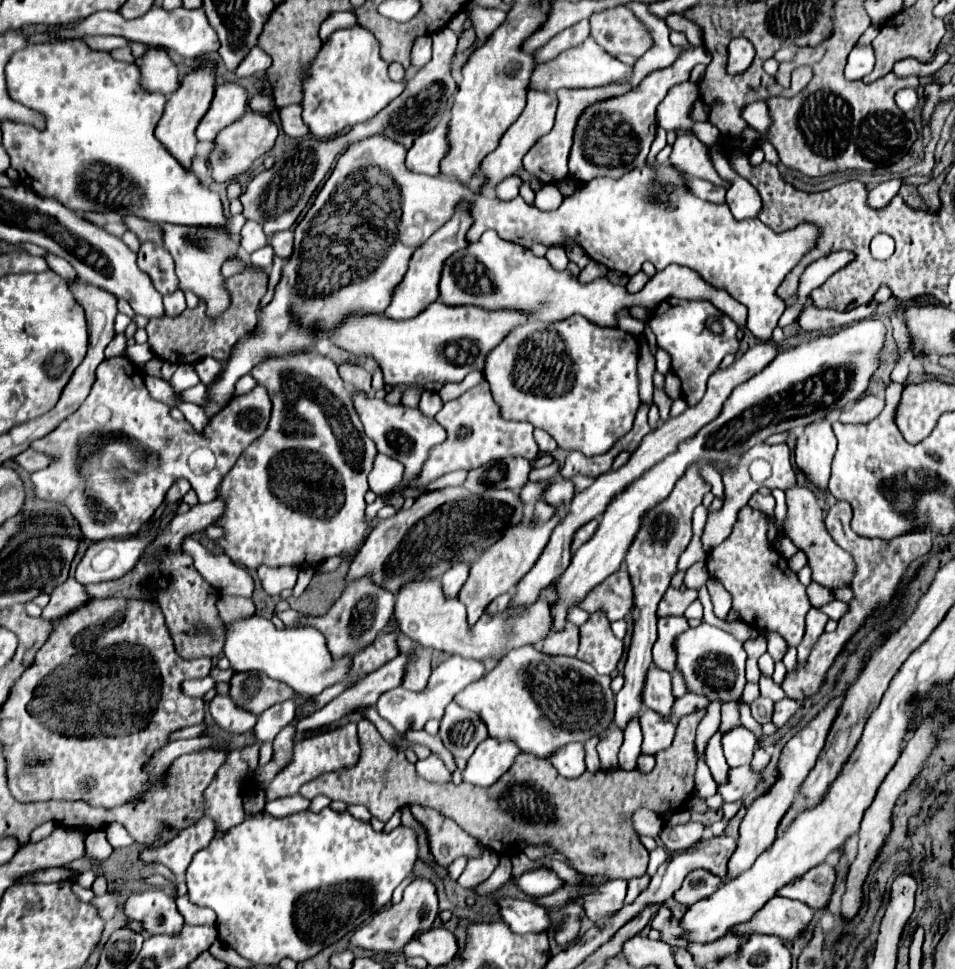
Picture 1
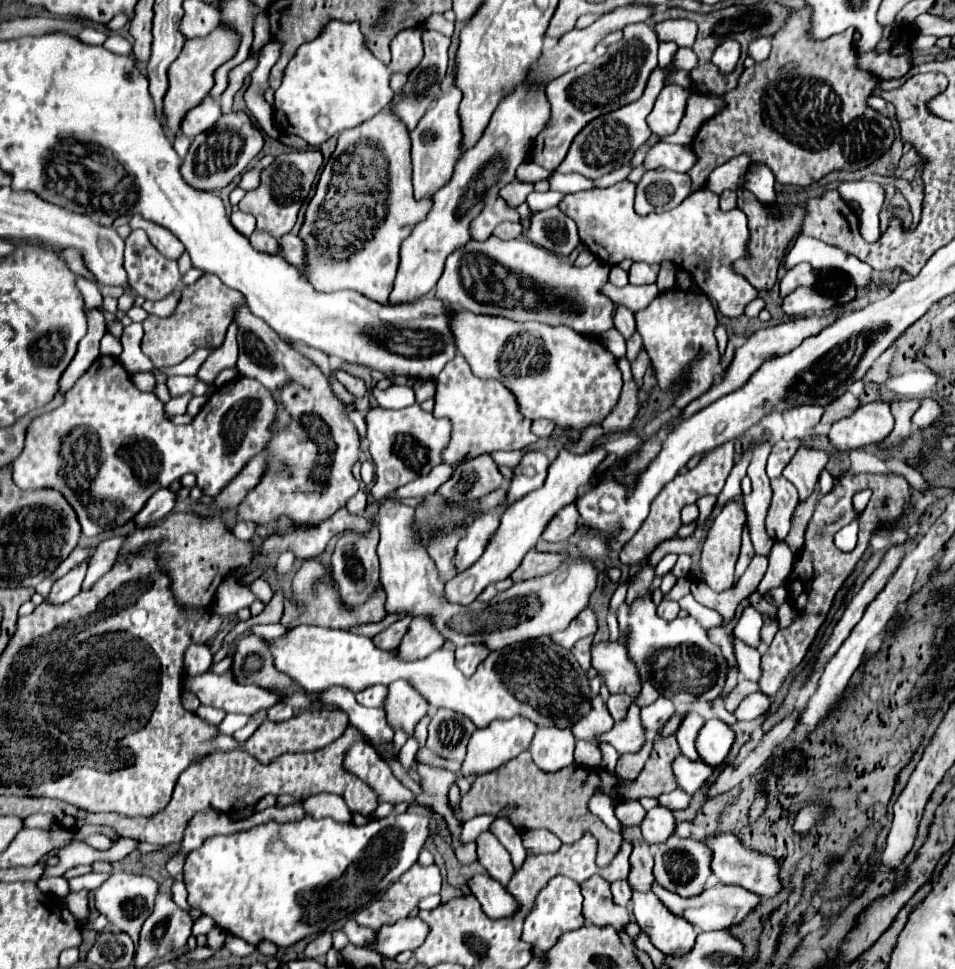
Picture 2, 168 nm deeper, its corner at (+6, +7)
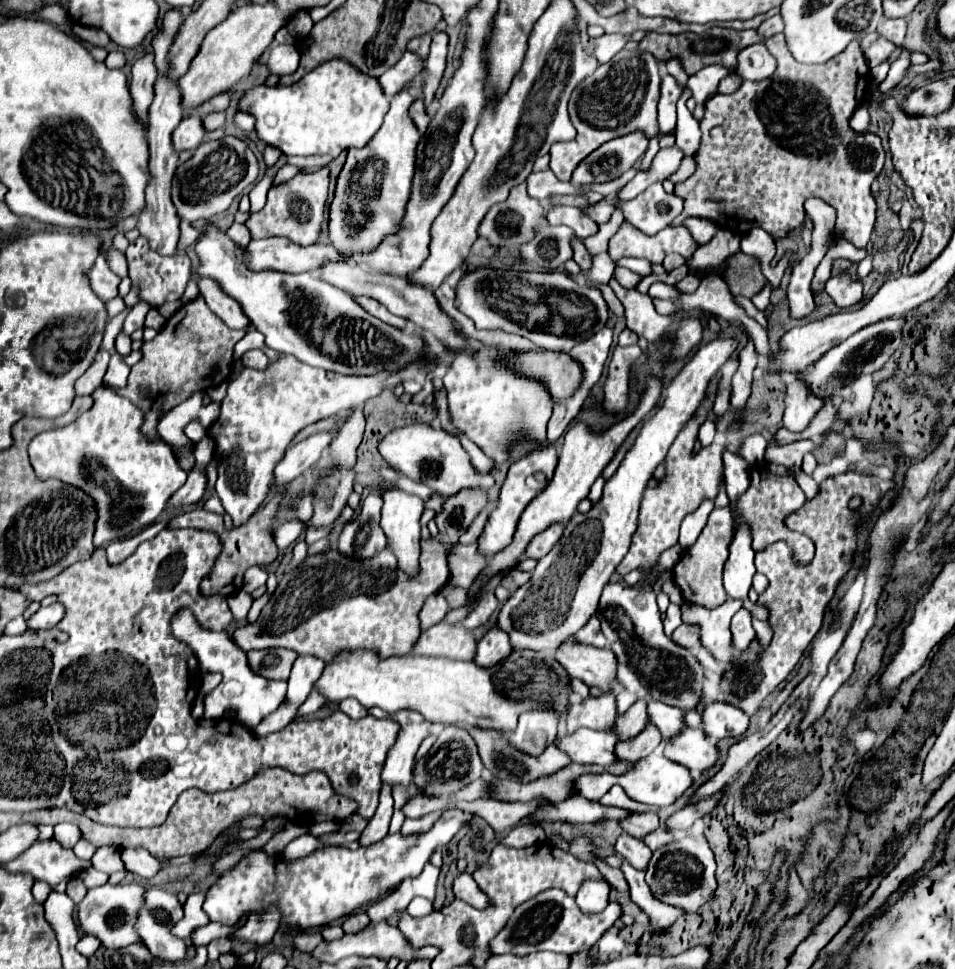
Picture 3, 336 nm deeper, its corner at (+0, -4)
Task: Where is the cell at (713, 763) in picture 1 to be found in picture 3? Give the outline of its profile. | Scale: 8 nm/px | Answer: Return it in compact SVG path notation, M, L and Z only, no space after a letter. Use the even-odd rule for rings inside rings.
M650 700L648 702L648 716L650 716L650 722L660 728L664 740L678 736L686 728L686 722L684 722L686 712L680 708L662 704L662 702Z

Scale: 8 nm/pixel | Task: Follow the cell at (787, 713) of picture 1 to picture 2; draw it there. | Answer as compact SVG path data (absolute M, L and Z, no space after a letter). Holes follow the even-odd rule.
M756 691L756 693L742 699L738 709L734 711L734 717L738 721L752 721L752 719L764 715L768 711L768 707L770 707L770 697Z

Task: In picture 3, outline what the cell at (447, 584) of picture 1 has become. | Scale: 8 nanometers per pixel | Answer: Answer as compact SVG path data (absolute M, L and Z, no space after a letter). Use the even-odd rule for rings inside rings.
M550 444L550 446L536 448L534 452L530 452L528 456L524 456L522 460L518 460L518 462L514 462L510 466L508 476L504 480L504 486L500 490L498 508L490 514L490 518L486 522L486 528L484 528L482 536L478 538L478 554L490 558L496 552L504 550L512 542L512 536L514 536L514 530L516 530L516 524L518 524L520 514L536 498L536 494L540 494L546 488L546 484L552 480L554 470L556 470L556 464L558 464L556 448ZM536 472L542 472L542 474L536 474Z

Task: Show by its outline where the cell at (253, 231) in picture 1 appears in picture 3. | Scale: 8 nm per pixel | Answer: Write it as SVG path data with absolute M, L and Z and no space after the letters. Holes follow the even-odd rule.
M234 222L234 224L226 230L226 234L228 234L232 240L236 240L238 244L242 244L242 246L248 246L248 242L252 240L248 228L246 228L244 224L238 224L238 222Z

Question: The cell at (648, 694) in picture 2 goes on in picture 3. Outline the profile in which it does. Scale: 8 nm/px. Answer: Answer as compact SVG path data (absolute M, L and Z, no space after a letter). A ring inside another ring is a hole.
M636 700L628 712L624 716L618 716L616 718L616 724L614 724L614 732L620 732L618 736L624 740L624 738L632 738L636 736L638 732L642 732L648 724L648 714L646 714L646 700Z

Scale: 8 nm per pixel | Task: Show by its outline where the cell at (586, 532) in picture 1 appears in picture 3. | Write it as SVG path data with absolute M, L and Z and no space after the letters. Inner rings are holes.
M550 524L542 534L532 538L532 542L528 544L526 556L534 560L540 560L542 556L546 556L546 552L550 552L560 542L560 532L564 532L564 524Z

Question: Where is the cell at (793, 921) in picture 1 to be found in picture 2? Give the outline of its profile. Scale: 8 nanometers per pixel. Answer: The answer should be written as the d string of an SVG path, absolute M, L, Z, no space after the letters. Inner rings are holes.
M652 883L652 889L650 889L674 915L686 919L688 923L694 925L696 931L716 931L716 929L730 929L734 923L740 923L758 903L760 903L760 897L742 889L742 887L736 887L736 885L724 885L724 883L716 883L714 887L706 889L704 893L700 893L698 897L690 897L690 899L682 899L678 897L676 893L670 893L666 889L662 889L658 883Z

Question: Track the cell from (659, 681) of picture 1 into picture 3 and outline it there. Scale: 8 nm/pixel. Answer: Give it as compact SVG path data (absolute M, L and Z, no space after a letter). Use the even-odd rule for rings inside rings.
M568 638L556 652L556 660L570 676L584 680L588 686L598 686L608 692L618 676L616 654L610 648L592 648Z

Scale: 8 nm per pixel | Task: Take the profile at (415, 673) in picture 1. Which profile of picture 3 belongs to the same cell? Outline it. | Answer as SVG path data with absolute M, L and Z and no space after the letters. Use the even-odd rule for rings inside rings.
M370 708L370 714L376 718L388 718L400 724L400 732L396 736L396 744L388 750L388 760L382 770L382 782L394 784L410 784L412 778L412 760L422 744L422 740L430 734L432 724L420 716L420 712L384 712L380 708Z

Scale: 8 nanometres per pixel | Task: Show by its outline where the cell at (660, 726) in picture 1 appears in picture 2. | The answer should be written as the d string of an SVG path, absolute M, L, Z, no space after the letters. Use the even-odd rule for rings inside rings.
M630 705L622 721L616 721L610 731L598 735L598 745L608 743L618 753L636 753L646 741L646 735L642 733L642 723L638 721L638 711L638 705Z

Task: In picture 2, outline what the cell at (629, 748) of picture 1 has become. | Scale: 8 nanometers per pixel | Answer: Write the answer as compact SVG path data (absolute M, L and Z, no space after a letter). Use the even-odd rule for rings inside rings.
M616 693L616 695L610 695L608 699L608 711L610 715L618 721L620 717L626 717L626 709L632 705L632 699L622 695L622 693Z

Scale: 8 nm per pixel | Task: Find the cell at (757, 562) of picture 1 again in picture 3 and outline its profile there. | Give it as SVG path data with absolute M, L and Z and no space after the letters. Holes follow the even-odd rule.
M728 506L714 508L696 544L688 548L682 560L674 566L674 582L680 586L686 602L702 604L706 608L716 608L728 600L728 594L724 592L724 586L722 586L722 572L730 554L728 548L732 538L734 538L734 518L730 514L730 508Z

